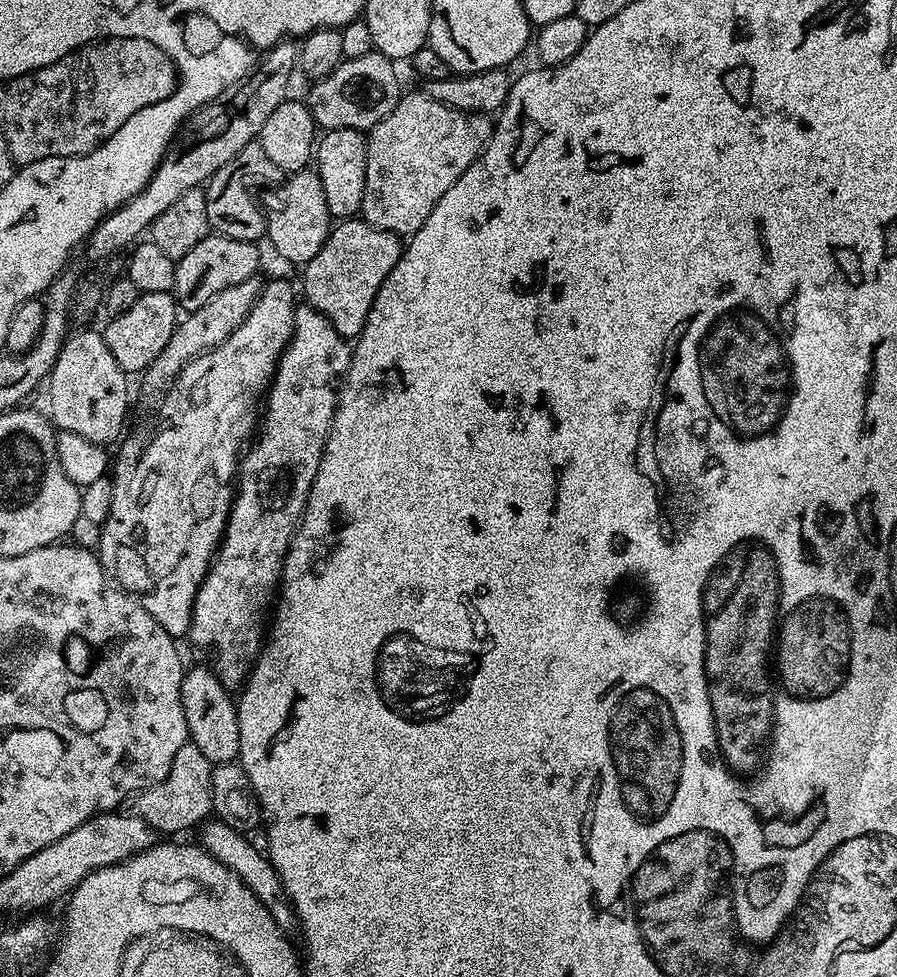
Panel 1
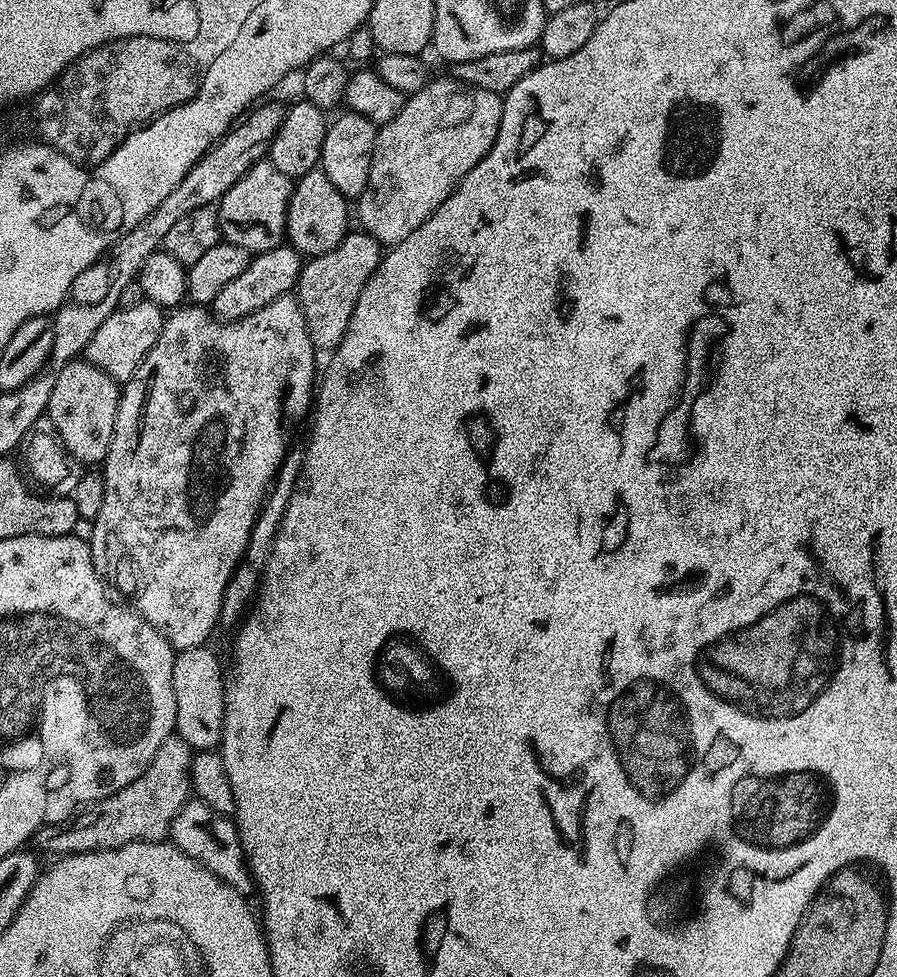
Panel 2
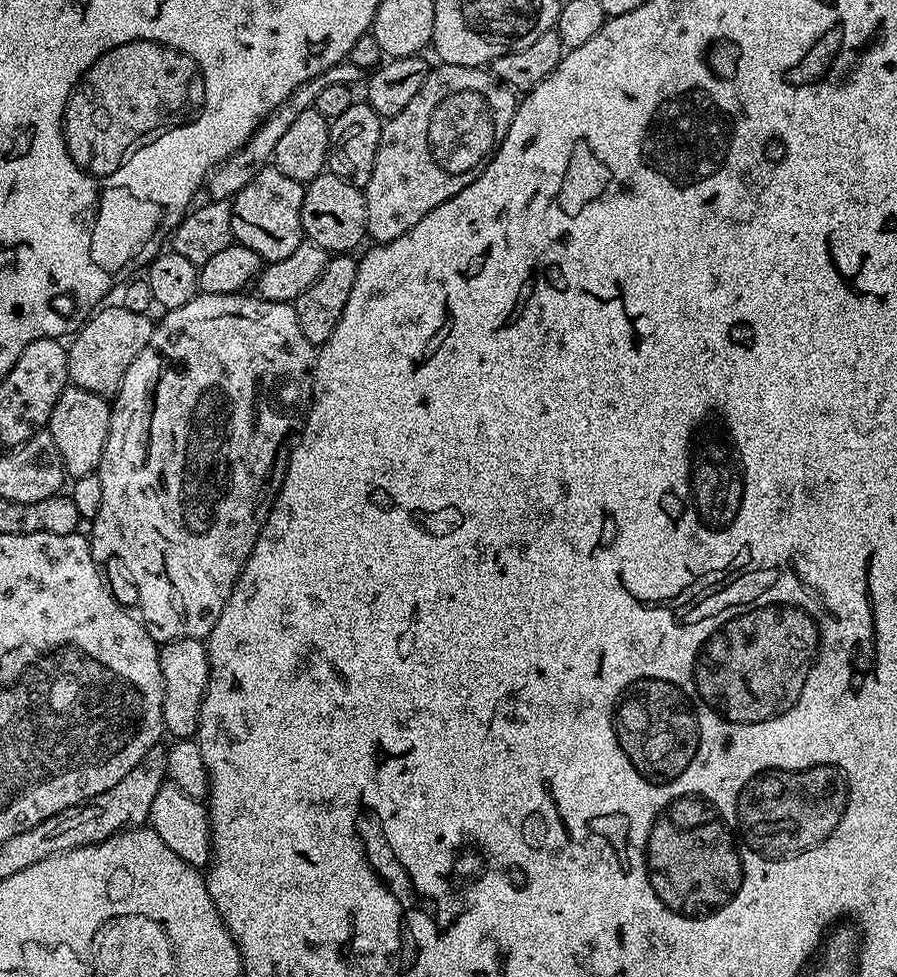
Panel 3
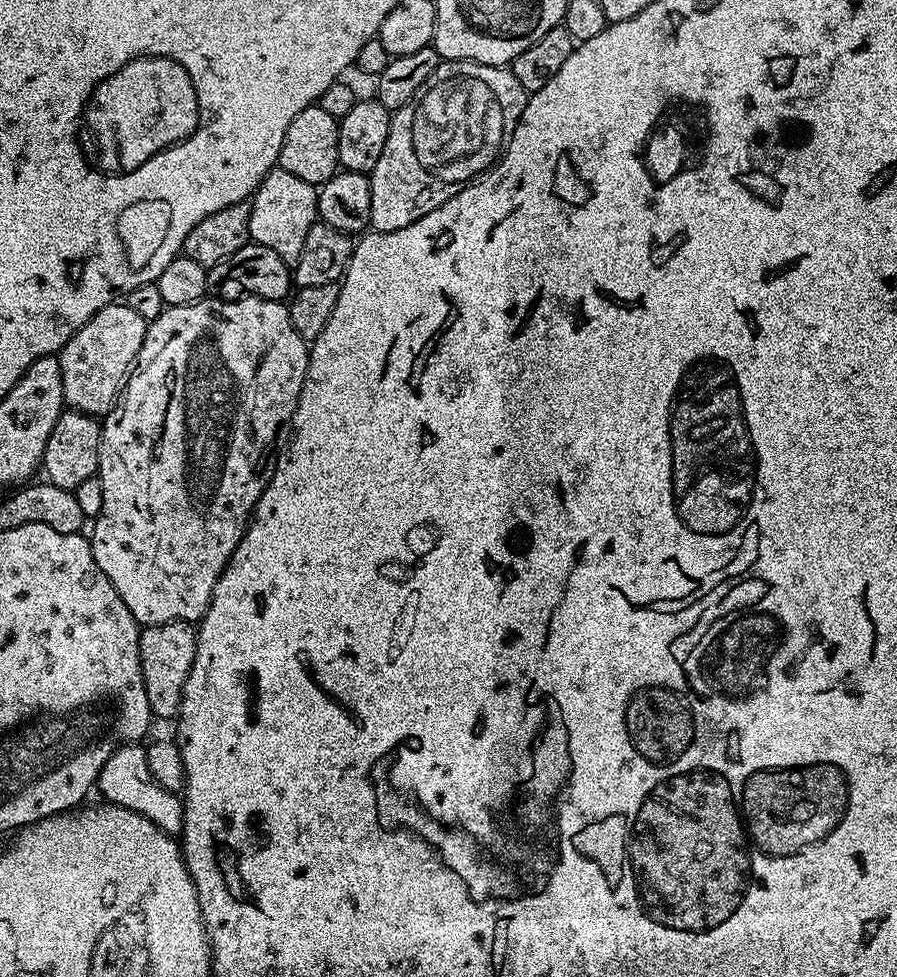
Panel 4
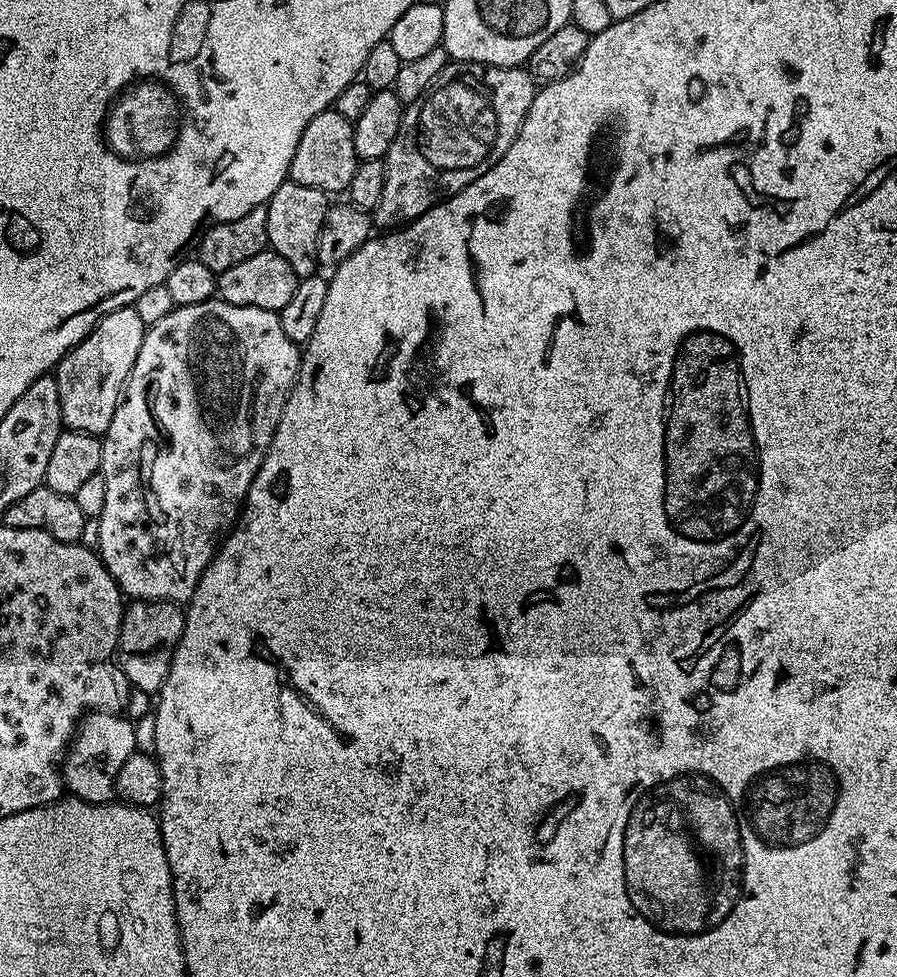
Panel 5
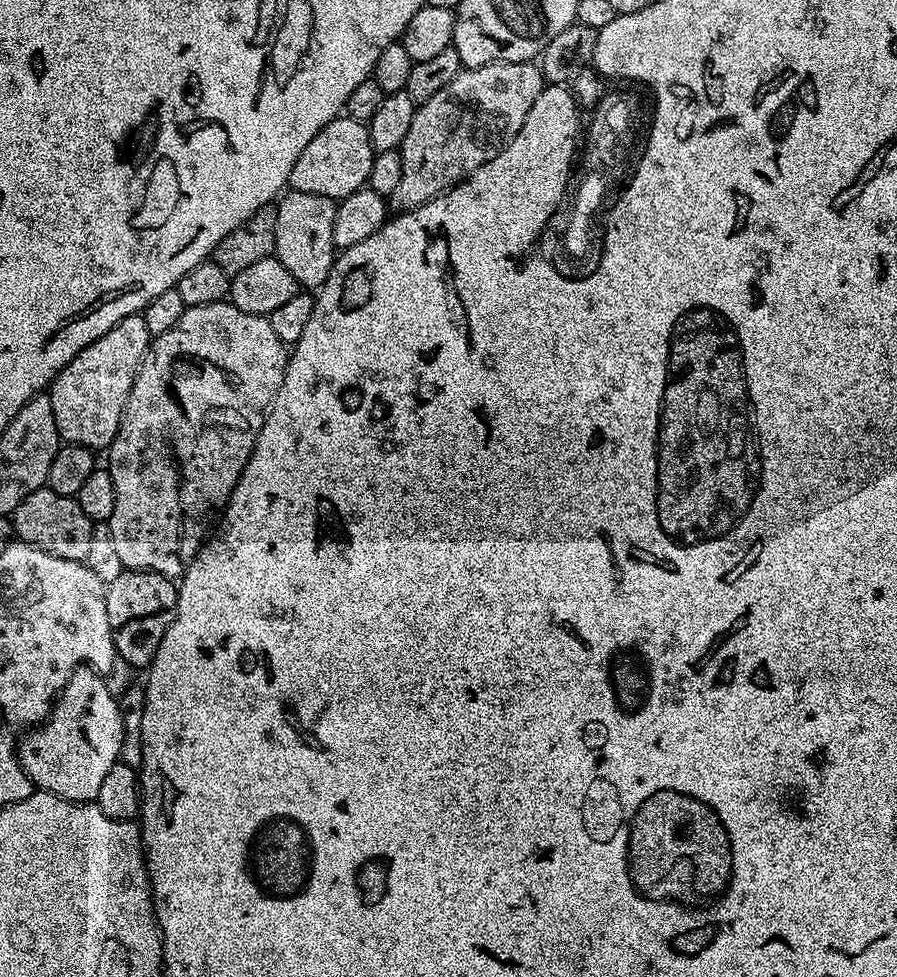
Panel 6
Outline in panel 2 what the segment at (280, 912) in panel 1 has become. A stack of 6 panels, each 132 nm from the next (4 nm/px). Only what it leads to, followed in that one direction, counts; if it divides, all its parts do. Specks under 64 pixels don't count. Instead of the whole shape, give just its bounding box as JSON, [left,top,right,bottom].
[170,798,254,897]

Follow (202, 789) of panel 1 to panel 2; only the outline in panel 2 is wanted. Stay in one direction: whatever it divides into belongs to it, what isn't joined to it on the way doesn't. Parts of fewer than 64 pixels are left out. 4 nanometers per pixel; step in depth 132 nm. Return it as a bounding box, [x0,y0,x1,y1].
[34,734,194,858]

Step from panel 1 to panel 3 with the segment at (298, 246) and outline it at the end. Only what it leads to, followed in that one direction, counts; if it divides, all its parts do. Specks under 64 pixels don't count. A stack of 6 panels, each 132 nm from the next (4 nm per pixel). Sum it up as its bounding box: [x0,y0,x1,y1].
[302,171,368,254]

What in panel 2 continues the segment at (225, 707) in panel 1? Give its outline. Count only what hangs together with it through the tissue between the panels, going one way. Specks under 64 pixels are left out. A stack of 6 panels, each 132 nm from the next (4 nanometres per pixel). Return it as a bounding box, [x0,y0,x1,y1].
[174,647,225,750]

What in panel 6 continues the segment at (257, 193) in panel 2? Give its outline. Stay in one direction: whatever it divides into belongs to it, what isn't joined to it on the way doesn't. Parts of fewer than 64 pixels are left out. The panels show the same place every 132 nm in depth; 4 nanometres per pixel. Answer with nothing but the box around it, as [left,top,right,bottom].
[274,191,338,290]

